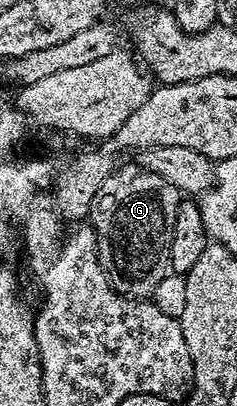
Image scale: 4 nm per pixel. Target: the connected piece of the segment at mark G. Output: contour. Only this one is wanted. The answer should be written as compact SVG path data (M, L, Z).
M135 162L125 165L120 172L112 171L101 182L91 203L89 227L94 230L97 237L99 265L103 267L107 281L115 287L120 296L154 297L157 282L161 282L161 278L169 275L171 231L180 199L179 191L169 182L165 182L165 178L157 178L157 174L146 172Z

